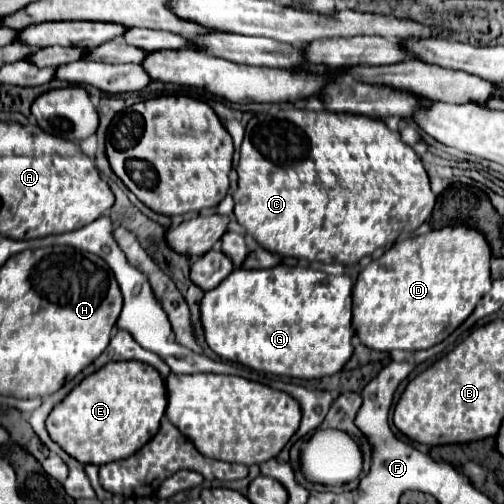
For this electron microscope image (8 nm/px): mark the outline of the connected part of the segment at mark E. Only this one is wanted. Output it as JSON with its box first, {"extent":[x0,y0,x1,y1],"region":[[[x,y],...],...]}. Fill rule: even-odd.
{"extent":[45,363,167,465],"region":[[[107,363],[99,371],[85,377],[77,387],[73,387],[71,393],[53,407],[45,425],[49,437],[73,459],[77,459],[83,465],[87,463],[105,465],[111,461],[125,459],[133,455],[137,449],[141,449],[157,433],[159,421],[165,415],[163,413],[165,407],[167,407],[165,383],[161,375],[153,371],[153,367],[145,367],[145,363]]]}

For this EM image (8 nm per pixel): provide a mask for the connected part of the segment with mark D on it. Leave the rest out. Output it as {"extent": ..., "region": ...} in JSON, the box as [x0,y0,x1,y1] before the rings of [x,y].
{"extent":[353,227,491,351],"region":[[[443,227],[439,231],[429,231],[427,235],[421,237],[413,237],[413,239],[405,239],[401,243],[395,243],[389,251],[385,251],[379,259],[373,259],[357,277],[355,285],[353,285],[353,331],[355,335],[361,339],[361,343],[369,349],[375,351],[421,351],[421,349],[429,349],[437,343],[441,343],[443,339],[447,339],[471,313],[473,307],[479,303],[479,299],[489,291],[491,287],[491,271],[489,271],[489,259],[491,259],[491,249],[489,243],[485,241],[483,233],[479,233],[477,229],[471,227]]]}

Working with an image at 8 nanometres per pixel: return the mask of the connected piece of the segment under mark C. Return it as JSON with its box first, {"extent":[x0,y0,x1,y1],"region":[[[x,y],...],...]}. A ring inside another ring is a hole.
{"extent":[233,107,435,265],"region":[[[269,107],[269,109],[265,109],[265,111],[259,111],[259,113],[249,121],[249,125],[247,125],[245,139],[243,139],[243,143],[241,143],[241,159],[239,159],[239,165],[237,165],[237,173],[239,173],[239,189],[235,191],[233,199],[235,199],[235,217],[237,217],[239,225],[241,225],[261,247],[265,247],[265,249],[271,251],[271,253],[281,253],[281,255],[287,255],[287,257],[297,257],[297,259],[307,259],[307,261],[319,261],[319,263],[337,263],[337,261],[341,261],[341,265],[355,265],[359,259],[363,259],[365,255],[371,255],[371,253],[377,251],[379,247],[385,247],[387,243],[393,243],[397,237],[415,231],[415,229],[431,215],[433,205],[435,205],[435,195],[433,195],[433,191],[431,191],[431,187],[429,187],[427,171],[425,171],[421,159],[417,157],[417,153],[411,151],[411,147],[401,141],[399,133],[397,133],[397,131],[391,131],[381,119],[373,119],[373,117],[365,117],[365,115],[355,115],[355,113],[333,113],[333,111],[319,111],[319,113],[315,113],[315,111],[307,111],[307,109],[277,109],[277,107]],[[415,217],[419,217],[417,225],[415,225],[415,221],[413,221]]]}

